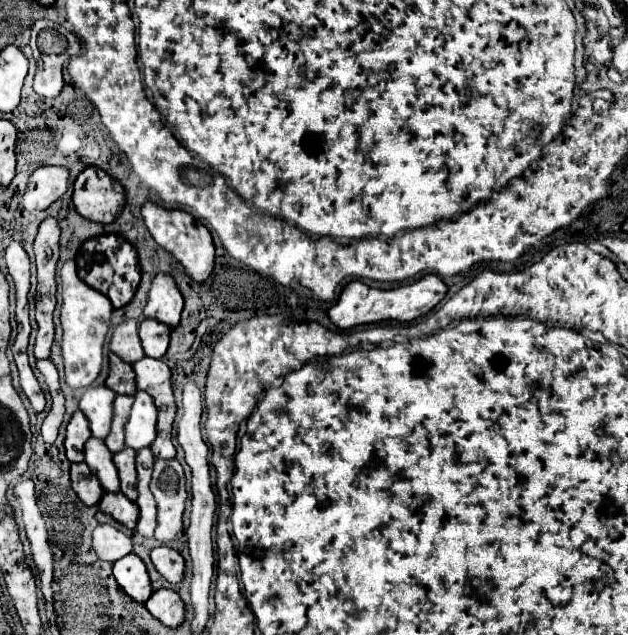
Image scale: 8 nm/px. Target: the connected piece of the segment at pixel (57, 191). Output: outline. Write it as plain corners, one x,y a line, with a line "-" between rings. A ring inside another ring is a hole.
39,167
33,171
27,183
27,193
23,195
23,205
27,211
41,211
55,203
69,183
69,169
65,167

